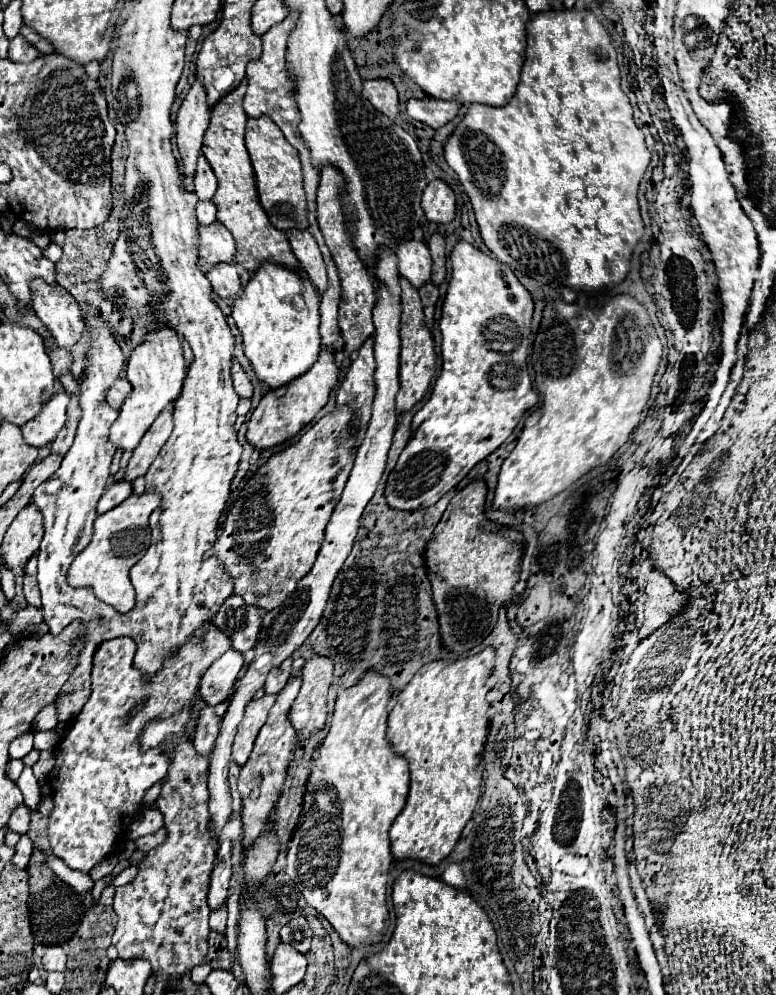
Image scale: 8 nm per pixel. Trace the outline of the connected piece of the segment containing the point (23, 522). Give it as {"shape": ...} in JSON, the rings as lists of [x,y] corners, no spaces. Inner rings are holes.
{"shape":[[[29,503],[5,533],[1,553],[9,569],[25,569],[25,563],[39,551],[43,535],[43,515]]]}

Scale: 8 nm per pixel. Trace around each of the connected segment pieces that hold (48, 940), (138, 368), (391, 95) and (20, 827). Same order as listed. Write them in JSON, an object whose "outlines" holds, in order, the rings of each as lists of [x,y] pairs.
{"outlines":[[[[39,847],[33,849],[27,873],[29,873],[29,911],[35,941],[43,945],[65,945],[75,935],[81,923],[83,915],[81,897],[47,867],[45,853]]],[[[171,327],[157,329],[141,345],[137,345],[127,361],[127,379],[133,389],[129,393],[129,399],[125,399],[121,407],[117,423],[111,427],[109,439],[115,447],[123,451],[133,451],[139,445],[141,437],[151,427],[151,423],[155,421],[155,417],[161,413],[161,409],[181,393],[185,379],[185,363],[177,331],[173,331]]],[[[387,79],[363,81],[363,95],[377,111],[387,115],[389,119],[397,117],[399,99],[397,99],[397,89],[393,87],[391,81],[387,81]]],[[[19,805],[13,813],[11,813],[11,819],[9,819],[9,831],[15,831],[19,835],[25,835],[29,831],[29,809],[25,805]]]]}

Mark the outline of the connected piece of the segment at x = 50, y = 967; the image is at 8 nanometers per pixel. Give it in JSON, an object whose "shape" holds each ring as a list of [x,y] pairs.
{"shape":[[[49,947],[43,955],[43,967],[45,971],[65,971],[67,955],[63,947]]]}

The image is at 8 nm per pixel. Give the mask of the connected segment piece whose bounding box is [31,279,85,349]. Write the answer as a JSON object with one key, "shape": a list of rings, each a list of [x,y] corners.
{"shape":[[[37,279],[37,283],[33,283],[31,307],[49,327],[57,345],[61,349],[73,349],[85,329],[85,323],[81,323],[79,303],[61,285],[49,287],[49,283]]]}

